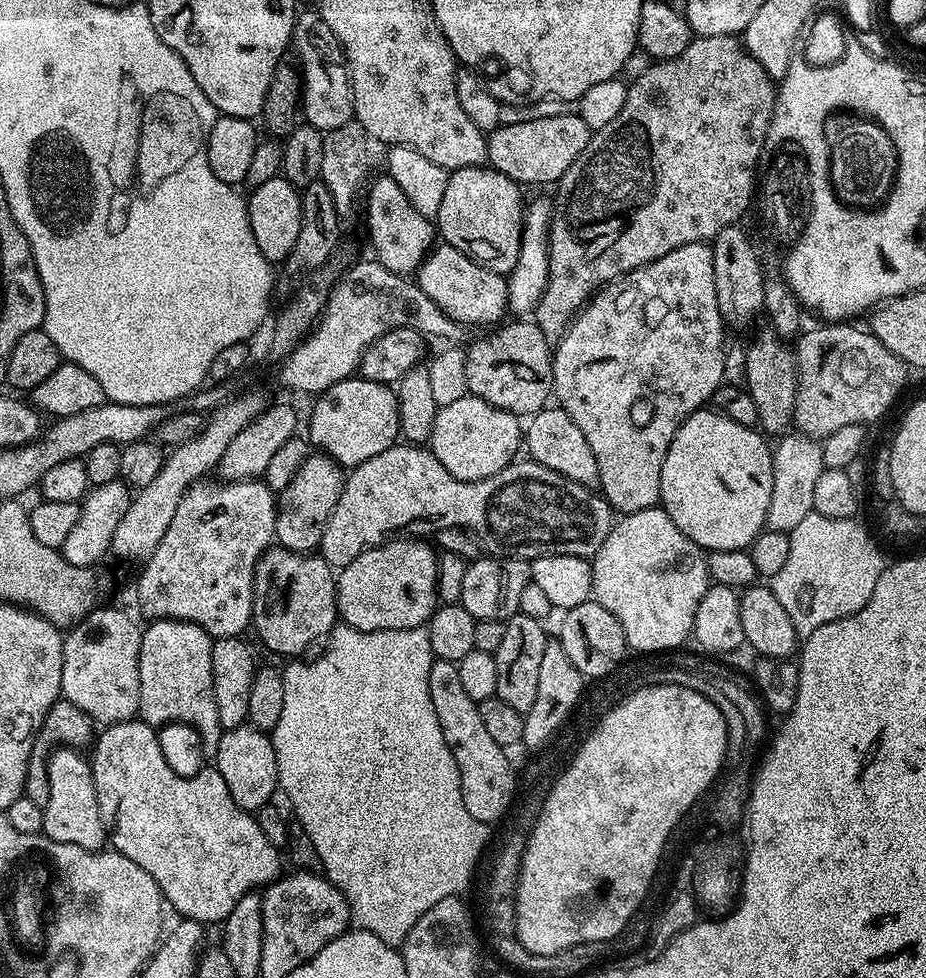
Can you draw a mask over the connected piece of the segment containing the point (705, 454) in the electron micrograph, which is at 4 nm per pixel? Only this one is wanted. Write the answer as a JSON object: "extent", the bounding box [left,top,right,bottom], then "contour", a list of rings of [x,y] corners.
{"extent":[660,410,774,551],"contour":[[[701,410],[686,418],[686,422],[682,422],[682,426],[674,434],[674,438],[670,442],[670,450],[666,454],[666,458],[662,462],[662,482],[660,483],[660,504],[664,512],[670,514],[670,518],[674,522],[674,526],[678,526],[678,530],[682,530],[682,534],[686,534],[686,538],[690,538],[697,546],[707,550],[714,551],[738,551],[747,549],[751,546],[758,535],[765,531],[768,523],[768,511],[770,510],[770,490],[774,490],[774,470],[772,469],[772,448],[769,441],[755,427],[740,425],[736,421],[732,421],[720,410]]]}

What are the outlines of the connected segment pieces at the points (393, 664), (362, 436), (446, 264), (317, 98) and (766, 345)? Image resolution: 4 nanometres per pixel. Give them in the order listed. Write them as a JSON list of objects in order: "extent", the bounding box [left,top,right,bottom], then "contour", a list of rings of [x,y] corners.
[{"extent":[271,622,489,946],"contour":[[[343,622],[337,623],[327,637],[326,645],[328,649],[321,654],[317,660],[308,661],[308,658],[296,658],[291,662],[283,665],[284,673],[284,693],[282,694],[282,715],[278,717],[278,726],[274,726],[271,732],[272,745],[274,746],[274,758],[278,762],[278,778],[280,779],[278,788],[286,799],[292,803],[292,812],[296,815],[295,823],[310,838],[310,842],[314,842],[314,850],[318,850],[318,858],[320,859],[320,868],[323,875],[327,876],[337,890],[343,894],[348,903],[348,909],[352,915],[351,923],[355,925],[359,931],[369,932],[378,938],[382,938],[382,942],[393,946],[399,945],[410,934],[410,930],[414,926],[414,922],[418,922],[418,918],[422,918],[422,914],[426,914],[426,910],[430,910],[430,906],[438,906],[438,902],[442,902],[442,898],[450,898],[451,896],[460,896],[463,888],[472,880],[472,871],[476,868],[476,863],[480,860],[480,855],[484,852],[484,847],[488,844],[489,825],[483,824],[480,820],[475,820],[470,814],[470,810],[466,810],[466,806],[462,802],[462,786],[460,785],[460,775],[458,774],[458,762],[454,762],[454,754],[450,754],[450,750],[446,746],[446,738],[442,738],[442,726],[438,726],[438,714],[434,714],[434,702],[430,702],[430,666],[433,662],[432,647],[430,646],[430,638],[428,637],[427,627],[407,628],[406,630],[378,630],[377,632],[359,632],[350,627],[349,624]]]},{"extent":[306,378,400,470],"contour":[[[363,378],[339,380],[315,397],[316,405],[308,416],[306,436],[321,453],[332,457],[341,469],[351,470],[382,454],[400,436],[396,393],[389,385]]]},{"extent":[418,242,508,325],"contour":[[[440,242],[429,251],[418,269],[418,283],[426,298],[430,298],[430,302],[434,302],[434,306],[438,306],[438,310],[442,310],[442,314],[446,314],[455,324],[495,325],[505,319],[503,316],[506,316],[508,307],[507,279],[501,273],[483,268],[454,246]]]},{"extent":[291,11,354,133],"contour":[[[301,11],[292,31],[291,47],[296,48],[295,59],[302,77],[302,116],[312,128],[326,133],[346,126],[354,118],[352,110],[352,83],[348,77],[348,65],[344,63],[344,51],[338,38],[326,26],[319,11]]]},{"extent":[745,330,796,438],"contour":[[[768,330],[765,332],[758,335],[752,344],[750,342],[747,345],[745,354],[746,389],[757,407],[759,427],[769,437],[779,438],[785,435],[794,424],[792,415],[796,405],[796,354],[775,333]]]}]

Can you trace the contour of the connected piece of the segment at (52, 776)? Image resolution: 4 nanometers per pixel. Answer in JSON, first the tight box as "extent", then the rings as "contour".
{"extent":[42,747,106,852],"contour":[[[59,747],[48,757],[48,781],[50,798],[42,805],[44,809],[44,831],[54,842],[70,846],[82,846],[91,852],[105,847],[106,837],[102,814],[98,810],[98,794],[92,777],[89,757],[83,751]]]}

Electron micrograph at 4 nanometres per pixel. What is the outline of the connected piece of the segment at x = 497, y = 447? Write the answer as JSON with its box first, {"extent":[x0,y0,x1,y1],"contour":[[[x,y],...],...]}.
{"extent":[430,394,522,482],"contour":[[[471,394],[457,395],[436,409],[430,451],[454,478],[474,482],[498,474],[522,452],[522,420]]]}

